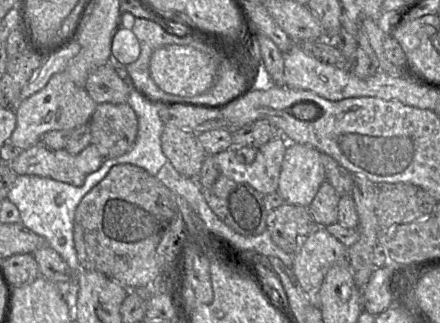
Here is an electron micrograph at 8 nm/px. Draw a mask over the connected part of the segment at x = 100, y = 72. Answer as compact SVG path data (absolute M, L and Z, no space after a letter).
M106 64L93 70L85 83L85 90L96 104L126 103L131 88L119 77L115 68Z

